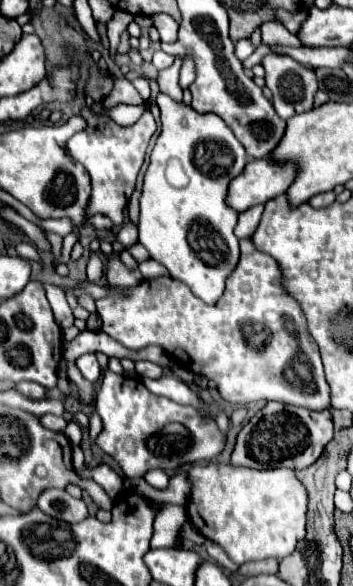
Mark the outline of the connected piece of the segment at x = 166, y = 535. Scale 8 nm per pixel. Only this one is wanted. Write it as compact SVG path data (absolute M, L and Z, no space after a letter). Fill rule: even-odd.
M167 504L159 510L155 518L155 532L151 538L151 548L173 548L181 526L187 522L185 508Z

